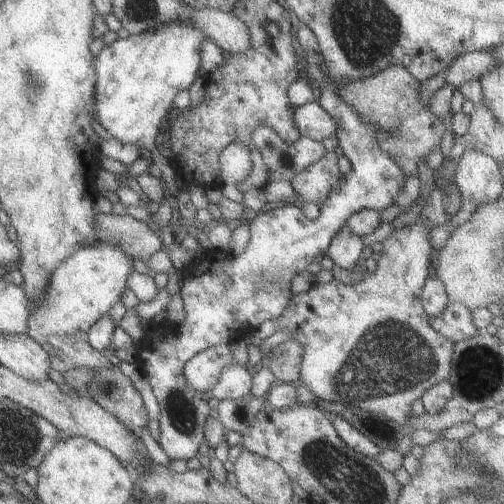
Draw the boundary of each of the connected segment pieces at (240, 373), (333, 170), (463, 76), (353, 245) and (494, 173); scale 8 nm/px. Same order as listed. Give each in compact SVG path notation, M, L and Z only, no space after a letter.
M241 365L225 366L217 376L215 386L211 387L210 394L215 400L241 398L249 393L251 386L249 371Z
M325 152L319 160L306 166L299 174L291 178L290 185L294 194L300 196L303 202L313 202L321 206L321 202L331 194L331 188L344 177L337 169L339 152Z
M485 51L465 52L449 62L449 66L443 70L445 84L451 84L454 89L458 89L463 82L483 76L497 64L500 64L499 60Z
M341 226L337 230L337 234L331 239L324 254L329 256L329 260L333 262L335 267L351 270L357 259L360 258L363 247L364 244L357 234L351 234L345 226Z
M469 148L457 158L453 180L462 201L469 200L476 207L493 202L503 191L498 164L483 152Z

